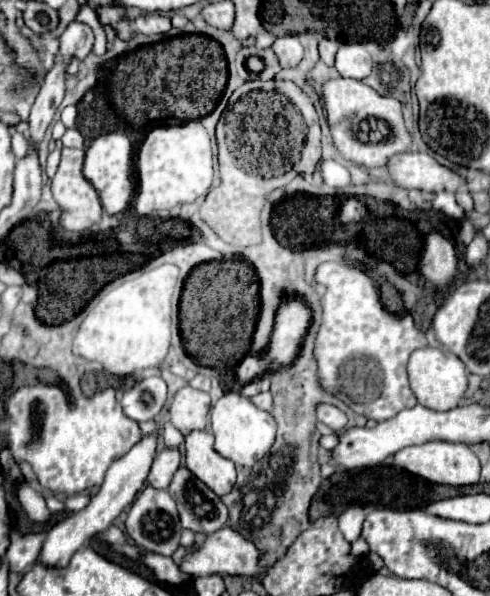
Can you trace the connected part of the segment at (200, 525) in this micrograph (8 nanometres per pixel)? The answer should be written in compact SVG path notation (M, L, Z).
M179 468L175 472L173 482L169 486L169 494L177 502L183 528L191 532L213 534L227 524L227 506L187 468Z

